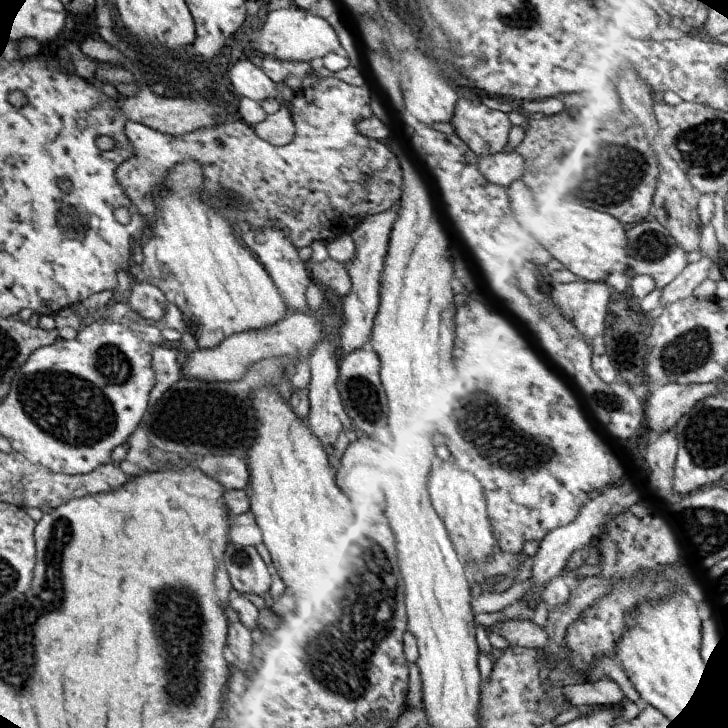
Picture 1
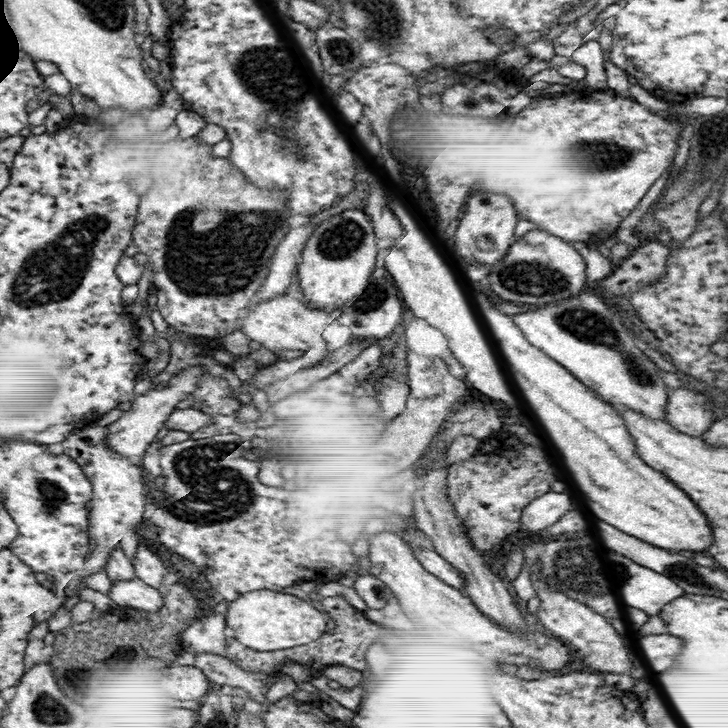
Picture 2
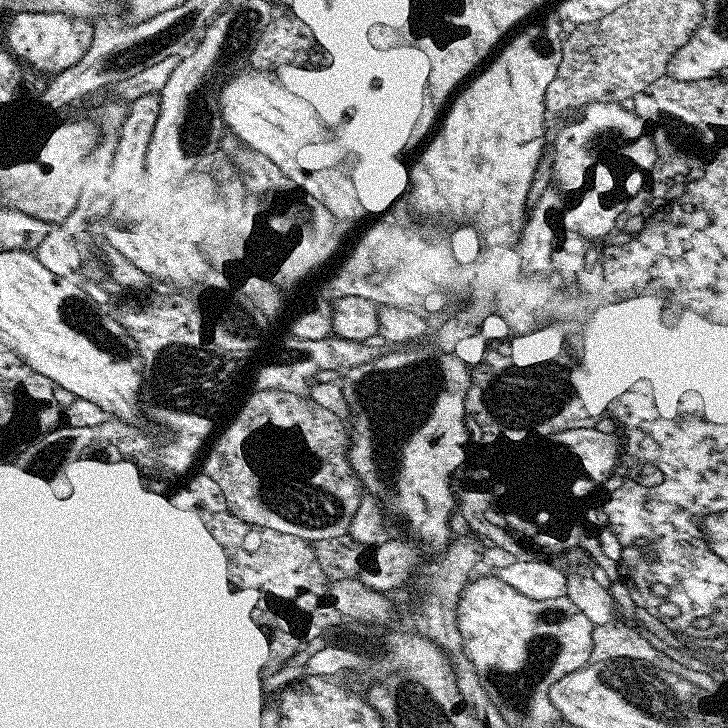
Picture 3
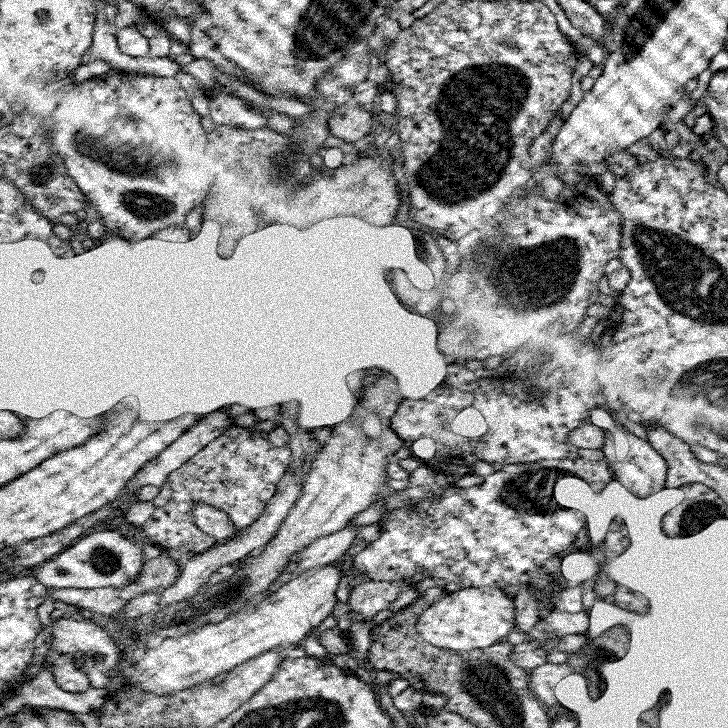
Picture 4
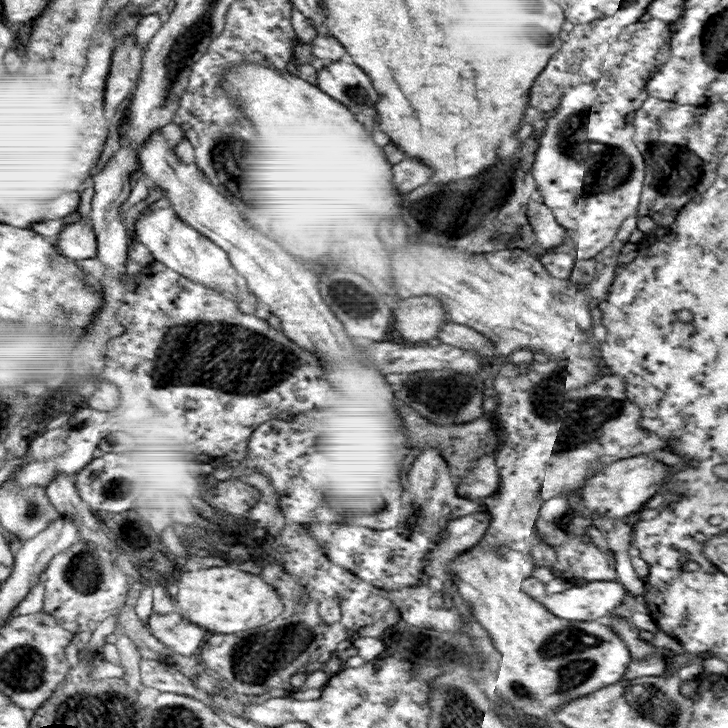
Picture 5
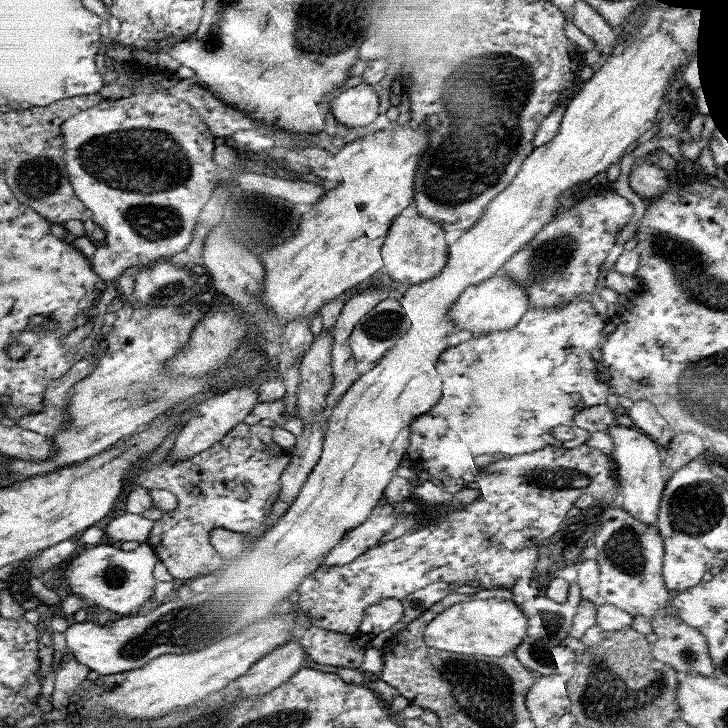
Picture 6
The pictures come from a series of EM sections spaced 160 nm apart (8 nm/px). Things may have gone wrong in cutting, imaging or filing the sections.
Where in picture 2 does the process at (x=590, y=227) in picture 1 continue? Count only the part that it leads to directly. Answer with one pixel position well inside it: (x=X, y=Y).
(x=267, y=621)

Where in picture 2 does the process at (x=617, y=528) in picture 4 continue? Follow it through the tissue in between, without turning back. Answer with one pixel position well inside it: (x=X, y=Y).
(x=118, y=502)

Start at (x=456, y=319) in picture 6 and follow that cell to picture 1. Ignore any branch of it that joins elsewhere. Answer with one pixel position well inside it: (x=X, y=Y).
(x=457, y=496)

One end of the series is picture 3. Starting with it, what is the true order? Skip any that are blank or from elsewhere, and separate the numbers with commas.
3, 5, 1, 6, 4, 2

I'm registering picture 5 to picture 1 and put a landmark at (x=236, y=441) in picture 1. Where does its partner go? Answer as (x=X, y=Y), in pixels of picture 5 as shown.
(x=436, y=194)

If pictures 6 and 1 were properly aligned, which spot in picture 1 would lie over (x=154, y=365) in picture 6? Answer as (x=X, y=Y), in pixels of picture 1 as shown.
(x=189, y=243)

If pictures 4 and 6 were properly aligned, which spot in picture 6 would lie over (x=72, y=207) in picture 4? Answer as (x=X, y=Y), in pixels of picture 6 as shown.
(x=70, y=217)

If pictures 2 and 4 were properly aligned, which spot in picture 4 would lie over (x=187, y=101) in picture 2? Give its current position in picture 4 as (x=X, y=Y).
(x=559, y=118)

